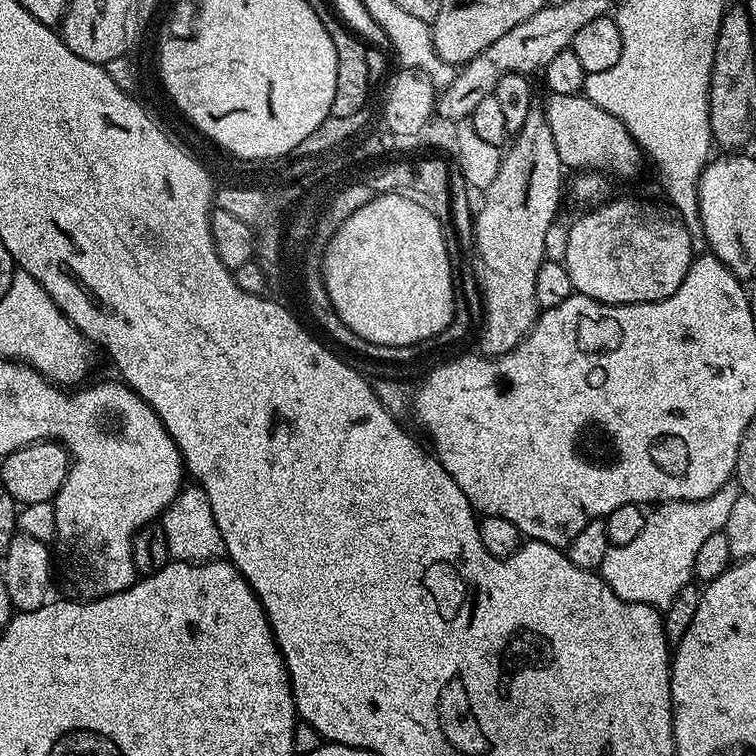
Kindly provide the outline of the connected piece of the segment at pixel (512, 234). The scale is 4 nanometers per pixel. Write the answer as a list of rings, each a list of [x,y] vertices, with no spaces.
[[[533,106],[533,108],[528,111],[526,114],[526,122],[522,122],[522,130],[518,130],[514,133],[507,148],[508,153],[506,153],[505,156],[503,153],[503,155],[499,157],[496,172],[492,175],[492,179],[489,180],[488,187],[483,189],[482,196],[484,196],[484,201],[481,202],[480,208],[478,204],[474,212],[476,276],[480,279],[480,292],[484,295],[484,333],[480,336],[479,351],[489,358],[501,356],[507,352],[513,352],[513,350],[520,345],[520,341],[528,335],[528,331],[532,328],[532,325],[536,323],[538,309],[536,306],[536,295],[534,294],[534,282],[538,278],[538,266],[542,266],[542,262],[545,260],[544,247],[546,246],[548,236],[553,231],[552,222],[555,220],[556,210],[560,206],[560,183],[563,182],[564,175],[566,175],[566,169],[558,158],[558,146],[554,146],[554,134],[550,134],[550,122],[546,118],[543,107]]]

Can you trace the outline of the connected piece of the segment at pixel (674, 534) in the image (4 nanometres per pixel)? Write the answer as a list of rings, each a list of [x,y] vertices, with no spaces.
[[[729,482],[718,489],[710,498],[701,500],[669,500],[655,505],[645,515],[644,525],[641,532],[637,534],[626,546],[609,547],[606,558],[602,558],[602,566],[598,569],[598,575],[605,580],[626,602],[638,602],[648,604],[651,608],[667,610],[676,600],[676,595],[687,586],[693,583],[694,558],[698,558],[698,549],[702,547],[702,542],[710,538],[710,534],[722,532],[726,526],[726,518],[730,518],[730,510],[734,507],[734,502],[742,495],[739,484]]]

